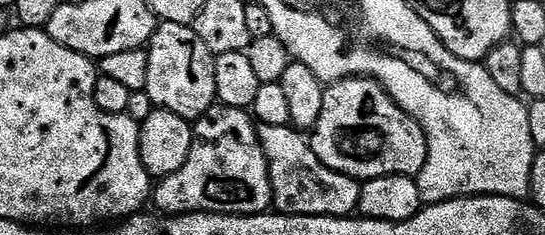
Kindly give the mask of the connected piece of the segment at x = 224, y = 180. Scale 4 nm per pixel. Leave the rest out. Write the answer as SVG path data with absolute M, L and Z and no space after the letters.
M214 104L205 115L193 122L193 143L191 144L191 156L187 156L187 164L183 164L183 168L179 168L179 172L175 172L171 176L160 179L156 183L155 189L151 194L152 205L157 205L162 215L176 216L179 214L240 214L248 216L251 214L266 213L273 205L273 188L271 186L271 176L269 175L269 165L267 164L267 156L265 150L261 146L261 141L257 135L258 123L255 121L249 110L240 110L239 108L231 108L230 106L222 106Z

